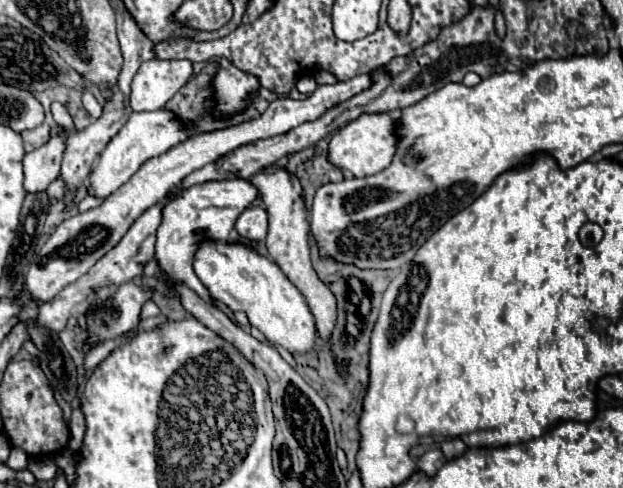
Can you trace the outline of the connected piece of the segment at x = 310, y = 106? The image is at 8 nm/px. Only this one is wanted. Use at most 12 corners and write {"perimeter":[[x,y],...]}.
{"perimeter":[[370,75],[274,99],[260,119],[146,161],[102,205],[58,225],[24,291],[50,301],[192,171],[286,133],[370,87]]}

